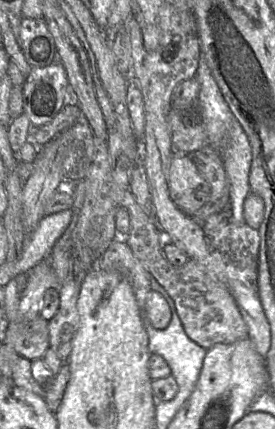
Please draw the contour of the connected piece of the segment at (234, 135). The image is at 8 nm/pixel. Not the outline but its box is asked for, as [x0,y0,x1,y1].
[195,52,252,224]

